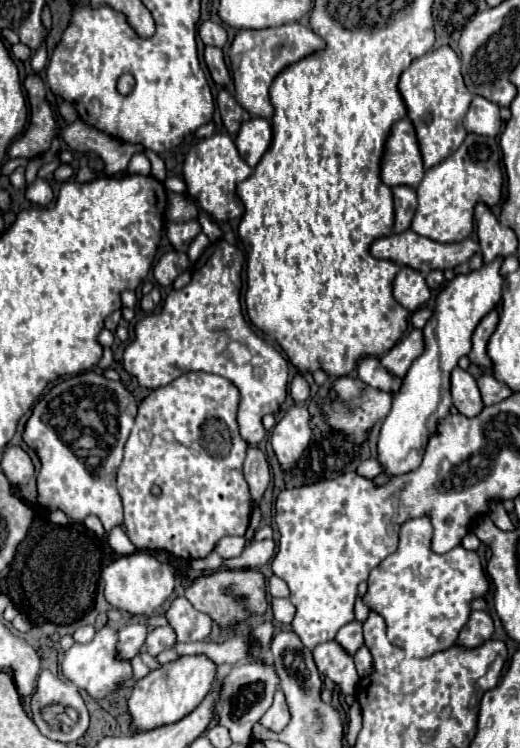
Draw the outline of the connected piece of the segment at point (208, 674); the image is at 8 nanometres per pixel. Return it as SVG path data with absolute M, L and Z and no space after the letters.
M184 655L178 657L176 661L164 663L158 669L150 671L146 677L136 681L132 695L128 699L128 709L134 719L132 725L146 731L160 725L176 723L178 719L182 719L200 705L200 701L214 685L214 675L216 663L206 655Z

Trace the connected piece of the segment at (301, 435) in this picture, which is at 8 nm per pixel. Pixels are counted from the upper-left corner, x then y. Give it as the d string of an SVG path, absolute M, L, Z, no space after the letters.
M294 405L274 427L272 431L272 449L278 457L282 471L290 471L294 463L302 457L304 449L310 443L310 427L308 427L308 411L306 407Z

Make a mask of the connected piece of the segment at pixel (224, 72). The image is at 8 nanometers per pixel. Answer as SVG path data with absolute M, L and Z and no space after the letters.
M206 47L204 61L206 61L210 77L212 77L212 81L216 85L228 85L230 83L230 73L228 73L228 67L224 63L222 49L218 49L218 47Z

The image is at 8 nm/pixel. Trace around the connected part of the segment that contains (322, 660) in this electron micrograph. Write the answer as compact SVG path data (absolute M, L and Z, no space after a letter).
M336 641L322 643L312 653L316 667L324 677L332 679L342 693L354 693L358 673L354 667L354 657L350 653L342 651L342 647L338 647Z

